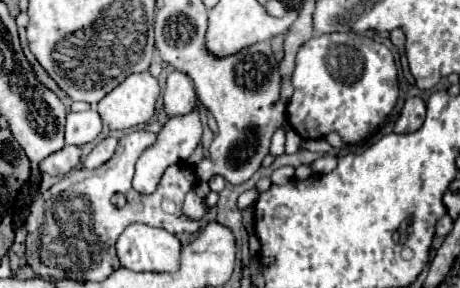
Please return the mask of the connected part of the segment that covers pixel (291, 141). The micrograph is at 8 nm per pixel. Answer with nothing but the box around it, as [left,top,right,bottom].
[285,129,300,154]

